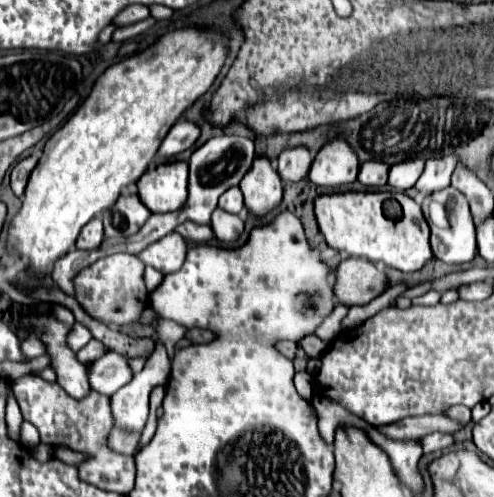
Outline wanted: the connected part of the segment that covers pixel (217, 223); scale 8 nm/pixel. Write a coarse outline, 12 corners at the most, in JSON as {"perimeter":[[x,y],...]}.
{"perimeter":[[221,207],[213,211],[211,229],[219,241],[235,241],[243,219]]}

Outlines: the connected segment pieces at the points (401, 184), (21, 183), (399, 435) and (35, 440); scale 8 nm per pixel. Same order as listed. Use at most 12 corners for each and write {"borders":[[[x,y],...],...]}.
{"borders":[[[423,159],[393,165],[389,185],[411,189],[421,177]],[[37,155],[21,159],[11,171],[11,189],[23,195]],[[447,415],[407,417],[381,427],[393,439],[421,439],[465,425]],[[27,421],[21,427],[23,447],[35,447],[39,431]]]}

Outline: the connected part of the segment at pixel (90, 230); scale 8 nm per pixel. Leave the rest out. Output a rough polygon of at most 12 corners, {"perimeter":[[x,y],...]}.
{"perimeter":[[101,217],[91,219],[77,239],[77,249],[97,249],[103,241]]}

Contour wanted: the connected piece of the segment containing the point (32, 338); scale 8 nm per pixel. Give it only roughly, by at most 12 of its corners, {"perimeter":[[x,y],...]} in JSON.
{"perimeter":[[34,334],[21,342],[28,360],[46,353],[45,345]]}

